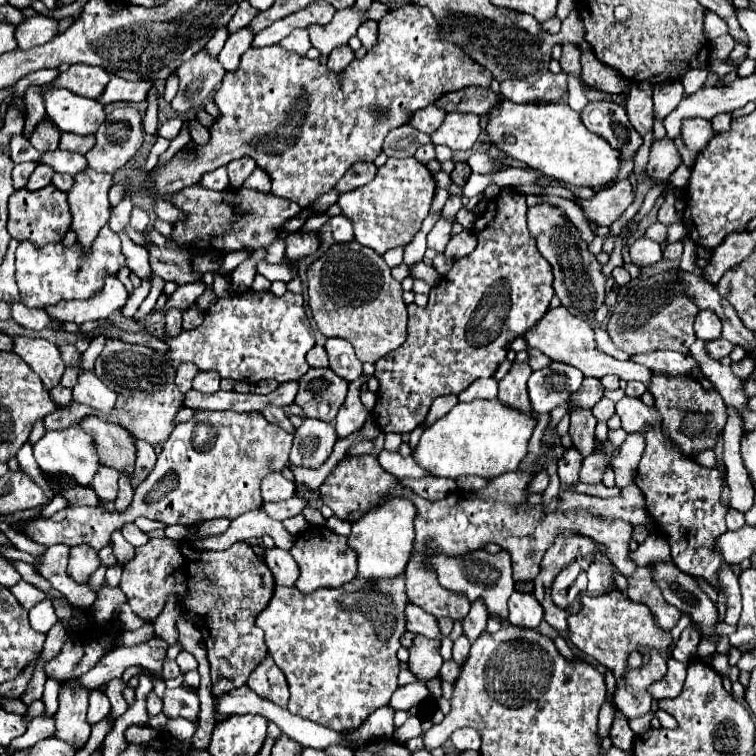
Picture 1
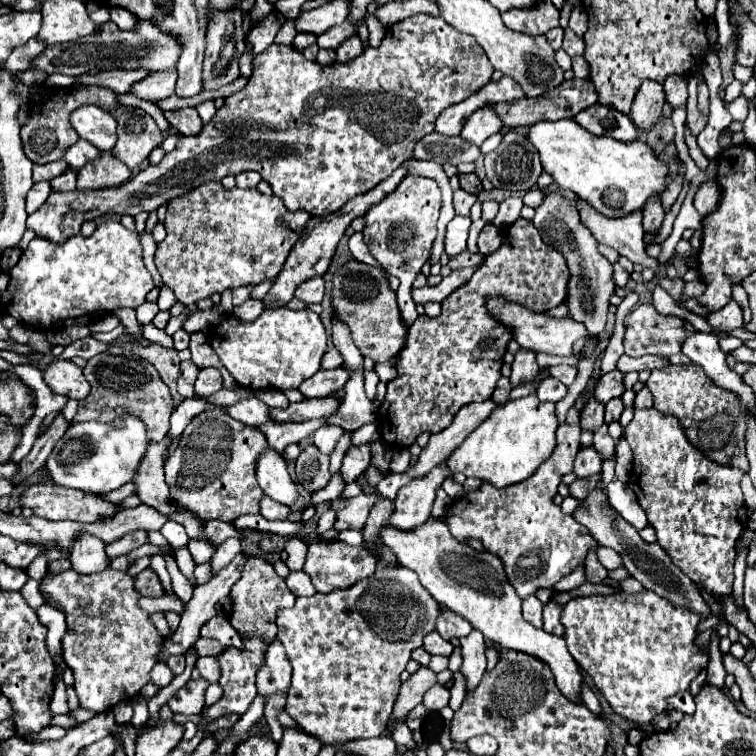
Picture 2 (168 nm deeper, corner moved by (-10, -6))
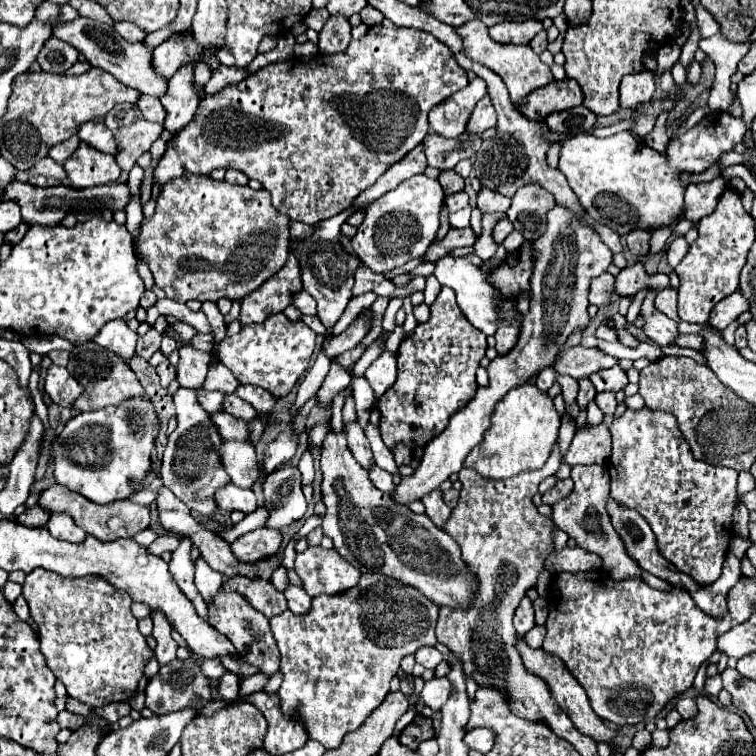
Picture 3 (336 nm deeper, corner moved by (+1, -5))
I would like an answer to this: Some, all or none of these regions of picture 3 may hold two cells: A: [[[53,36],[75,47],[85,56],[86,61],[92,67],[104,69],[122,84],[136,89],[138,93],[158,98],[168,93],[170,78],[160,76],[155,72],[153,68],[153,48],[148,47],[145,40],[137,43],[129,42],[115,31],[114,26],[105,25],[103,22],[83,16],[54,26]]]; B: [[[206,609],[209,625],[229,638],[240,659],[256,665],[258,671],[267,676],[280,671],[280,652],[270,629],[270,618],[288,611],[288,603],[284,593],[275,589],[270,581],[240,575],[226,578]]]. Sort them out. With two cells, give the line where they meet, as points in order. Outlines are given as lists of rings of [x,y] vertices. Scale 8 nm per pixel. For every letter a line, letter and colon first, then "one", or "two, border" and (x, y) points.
A: one
B: two, border (222, 586), (228, 590), (239, 592), (258, 611), (269, 618)

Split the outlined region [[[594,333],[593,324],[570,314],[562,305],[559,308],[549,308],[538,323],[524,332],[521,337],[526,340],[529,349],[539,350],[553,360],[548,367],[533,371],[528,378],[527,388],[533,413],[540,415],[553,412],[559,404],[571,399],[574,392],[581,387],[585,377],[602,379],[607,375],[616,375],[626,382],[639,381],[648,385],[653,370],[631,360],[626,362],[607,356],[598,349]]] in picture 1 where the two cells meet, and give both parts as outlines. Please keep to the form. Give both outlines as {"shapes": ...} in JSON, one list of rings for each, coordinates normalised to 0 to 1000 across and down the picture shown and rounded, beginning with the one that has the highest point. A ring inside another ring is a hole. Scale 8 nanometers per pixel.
{"shapes":[[[[743,403],[739,407],[726,407],[717,422],[706,429],[701,437],[693,439],[690,447],[696,450],[700,462],[713,463],[717,468],[722,468],[725,474],[737,480],[751,481],[758,487],[765,487],[772,499],[792,500],[803,496],[815,496],[817,500],[833,504],[845,504],[857,509],[861,503],[864,489],[848,484],[835,476],[820,478],[815,474],[799,468],[788,455],[786,446],[784,429],[779,427],[769,419],[754,415]]],[[[730,478],[718,489],[705,491],[697,513],[705,546],[731,545],[739,534],[755,528],[772,504],[765,487]]]]}

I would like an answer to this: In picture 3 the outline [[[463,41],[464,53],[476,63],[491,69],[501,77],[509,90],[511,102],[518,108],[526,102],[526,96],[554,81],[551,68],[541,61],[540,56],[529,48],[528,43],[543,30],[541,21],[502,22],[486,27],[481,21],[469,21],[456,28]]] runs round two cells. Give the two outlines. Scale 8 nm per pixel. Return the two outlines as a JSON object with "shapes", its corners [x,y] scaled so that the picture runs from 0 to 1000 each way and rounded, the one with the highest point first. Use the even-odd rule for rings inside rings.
{"shapes":[[[[620,28],[616,33],[603,37],[612,54],[614,70],[630,83],[649,91],[663,102],[673,119],[676,135],[685,143],[696,135],[696,127],[706,118],[713,118],[733,107],[729,90],[716,81],[714,74],[700,63],[700,60],[663,58],[647,49],[646,37],[636,28]]],[[[716,28],[664,29],[646,36],[647,49],[663,58],[698,60],[718,40]]]]}

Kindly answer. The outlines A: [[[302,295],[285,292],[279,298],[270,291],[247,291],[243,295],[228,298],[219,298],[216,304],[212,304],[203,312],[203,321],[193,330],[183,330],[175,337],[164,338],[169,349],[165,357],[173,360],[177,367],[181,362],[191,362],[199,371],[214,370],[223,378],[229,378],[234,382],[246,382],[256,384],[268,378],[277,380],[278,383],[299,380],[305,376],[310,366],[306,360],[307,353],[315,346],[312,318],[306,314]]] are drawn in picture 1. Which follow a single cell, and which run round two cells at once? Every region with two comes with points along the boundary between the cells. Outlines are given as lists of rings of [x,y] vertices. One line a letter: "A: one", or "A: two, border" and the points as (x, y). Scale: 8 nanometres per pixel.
A: one

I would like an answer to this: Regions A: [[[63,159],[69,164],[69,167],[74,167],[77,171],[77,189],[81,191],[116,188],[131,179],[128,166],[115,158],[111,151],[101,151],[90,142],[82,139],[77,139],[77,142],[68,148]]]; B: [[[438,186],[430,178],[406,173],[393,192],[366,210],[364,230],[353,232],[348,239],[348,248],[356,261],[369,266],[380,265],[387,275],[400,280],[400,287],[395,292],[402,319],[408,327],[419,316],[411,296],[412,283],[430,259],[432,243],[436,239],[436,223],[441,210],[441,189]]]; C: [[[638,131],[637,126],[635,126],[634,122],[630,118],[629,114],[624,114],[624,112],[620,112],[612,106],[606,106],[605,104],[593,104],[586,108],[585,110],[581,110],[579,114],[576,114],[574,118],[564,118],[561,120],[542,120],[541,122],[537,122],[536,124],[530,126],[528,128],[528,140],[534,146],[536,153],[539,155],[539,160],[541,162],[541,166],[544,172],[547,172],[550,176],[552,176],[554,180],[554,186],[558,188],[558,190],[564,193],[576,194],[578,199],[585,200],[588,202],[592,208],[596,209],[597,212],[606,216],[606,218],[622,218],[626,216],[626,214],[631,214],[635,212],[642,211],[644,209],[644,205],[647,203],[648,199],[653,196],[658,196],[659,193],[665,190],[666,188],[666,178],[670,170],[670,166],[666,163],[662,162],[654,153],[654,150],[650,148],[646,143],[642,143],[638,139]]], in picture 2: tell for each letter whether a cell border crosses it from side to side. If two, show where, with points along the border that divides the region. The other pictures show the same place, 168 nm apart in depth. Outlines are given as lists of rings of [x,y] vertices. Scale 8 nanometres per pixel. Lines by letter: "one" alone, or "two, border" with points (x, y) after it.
A: two, border (102, 151), (98, 158), (88, 161), (76, 170)
B: two, border (362, 232), (363, 241), (367, 245), (369, 253), (378, 264)
C: two, border (573, 118), (585, 129), (597, 135), (608, 135), (624, 142), (638, 140)

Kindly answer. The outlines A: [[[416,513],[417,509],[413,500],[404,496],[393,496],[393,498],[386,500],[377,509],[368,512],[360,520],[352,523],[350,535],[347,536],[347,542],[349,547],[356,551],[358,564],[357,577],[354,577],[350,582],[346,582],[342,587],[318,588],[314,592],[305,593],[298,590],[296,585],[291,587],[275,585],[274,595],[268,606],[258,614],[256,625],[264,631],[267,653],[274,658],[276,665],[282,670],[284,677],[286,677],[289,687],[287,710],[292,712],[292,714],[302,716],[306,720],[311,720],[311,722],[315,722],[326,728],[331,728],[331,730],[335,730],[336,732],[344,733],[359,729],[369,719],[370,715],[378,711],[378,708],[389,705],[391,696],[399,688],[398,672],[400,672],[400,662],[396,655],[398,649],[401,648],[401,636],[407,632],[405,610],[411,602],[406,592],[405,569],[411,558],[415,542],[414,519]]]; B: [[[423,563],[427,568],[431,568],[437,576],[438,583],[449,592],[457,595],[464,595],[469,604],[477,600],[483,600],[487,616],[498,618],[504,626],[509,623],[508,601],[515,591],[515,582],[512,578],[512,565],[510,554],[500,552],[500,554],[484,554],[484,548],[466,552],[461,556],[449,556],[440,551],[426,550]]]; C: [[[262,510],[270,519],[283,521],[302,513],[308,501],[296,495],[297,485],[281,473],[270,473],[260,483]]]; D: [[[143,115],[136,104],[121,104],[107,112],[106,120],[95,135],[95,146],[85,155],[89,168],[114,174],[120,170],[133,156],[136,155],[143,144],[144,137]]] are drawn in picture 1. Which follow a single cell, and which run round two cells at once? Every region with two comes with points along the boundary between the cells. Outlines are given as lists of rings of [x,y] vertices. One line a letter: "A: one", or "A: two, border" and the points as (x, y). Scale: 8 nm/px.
A: two, border (404, 573), (402, 572), (391, 577), (357, 577)
B: one
C: two, border (295, 495), (279, 501), (263, 502)
D: one

